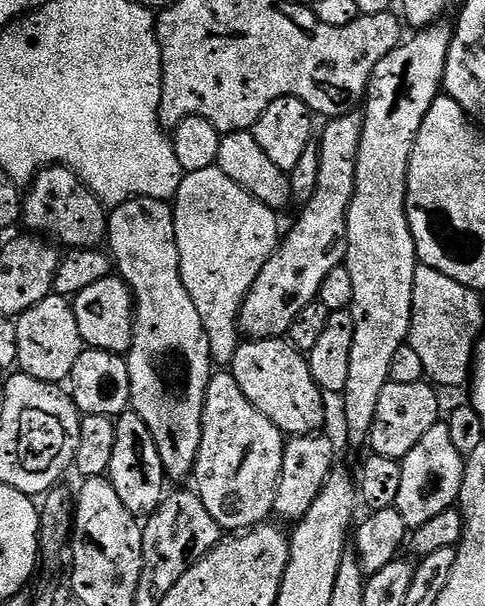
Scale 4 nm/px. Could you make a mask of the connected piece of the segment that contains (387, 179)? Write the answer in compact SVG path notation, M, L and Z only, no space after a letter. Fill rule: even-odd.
M438 22L430 28L414 31L410 40L408 37L398 48L391 50L391 54L375 66L369 79L369 91L363 101L361 141L355 170L355 190L347 214L347 250L343 265L347 274L351 274L351 283L355 286L351 309L355 318L355 346L351 346L351 367L343 393L345 428L353 444L364 445L368 441L371 422L375 422L375 410L379 407L379 394L383 394L383 386L390 382L393 355L409 338L415 270L419 267L415 238L411 234L405 205L409 159L419 126L423 126L423 118L427 118L427 110L431 110L431 102L435 102L435 98L443 92L447 54L454 29L452 23L445 23Z

